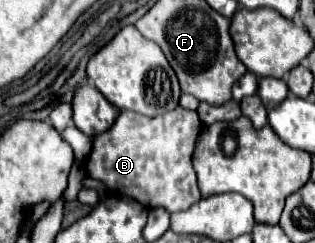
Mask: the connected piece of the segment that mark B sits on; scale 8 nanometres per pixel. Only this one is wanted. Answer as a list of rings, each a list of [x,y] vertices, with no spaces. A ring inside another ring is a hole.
[[[182,106],[174,108],[172,112],[166,112],[162,116],[142,116],[136,112],[122,110],[116,118],[116,122],[106,130],[104,134],[96,134],[92,138],[92,152],[84,162],[84,170],[88,178],[100,180],[106,188],[116,190],[122,196],[134,198],[146,208],[164,208],[166,212],[174,214],[180,210],[188,210],[194,202],[198,202],[200,190],[196,184],[196,174],[192,168],[192,150],[194,142],[202,130],[202,122],[194,110],[186,110]]]

